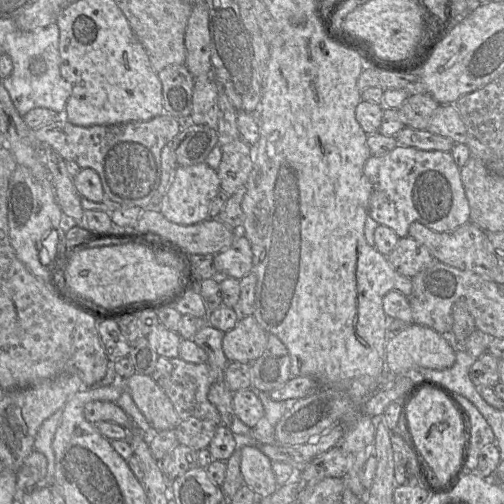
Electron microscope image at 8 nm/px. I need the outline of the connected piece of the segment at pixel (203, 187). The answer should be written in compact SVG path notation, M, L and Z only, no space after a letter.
M206 162L192 166L178 166L171 183L161 200L160 212L169 221L181 225L191 225L209 218L209 207L220 191L217 171Z

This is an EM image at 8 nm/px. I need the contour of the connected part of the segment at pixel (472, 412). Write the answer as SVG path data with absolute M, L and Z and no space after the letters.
M455 395L455 398L465 411L466 431L471 437L471 448L466 468L472 473L476 473L478 457L481 450L488 445L495 444L495 436L485 418L467 398L461 395Z

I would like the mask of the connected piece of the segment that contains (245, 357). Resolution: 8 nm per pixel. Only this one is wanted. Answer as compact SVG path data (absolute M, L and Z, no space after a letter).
M253 314L241 316L235 327L224 334L224 354L230 362L252 363L264 352L267 336Z

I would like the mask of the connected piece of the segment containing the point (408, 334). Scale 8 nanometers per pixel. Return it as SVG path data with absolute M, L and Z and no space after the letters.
M409 324L398 333L390 333L386 343L386 371L391 375L409 375L418 368L447 369L453 366L456 360L456 346L450 340L434 329Z

